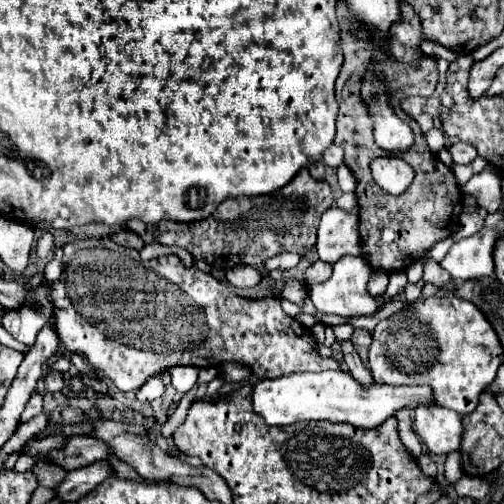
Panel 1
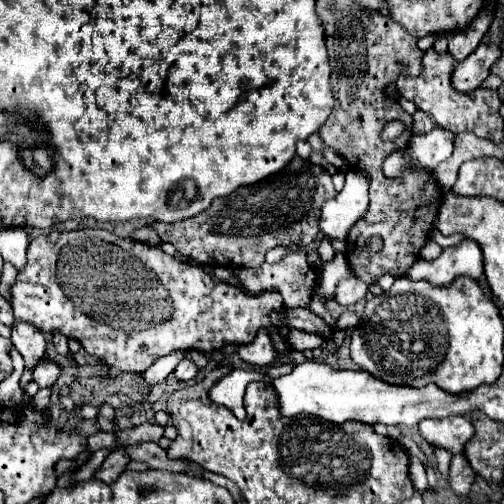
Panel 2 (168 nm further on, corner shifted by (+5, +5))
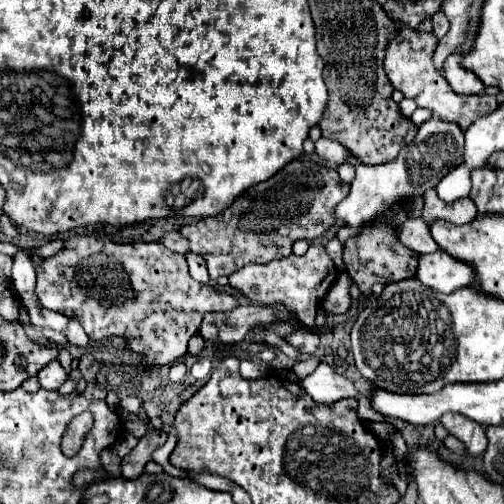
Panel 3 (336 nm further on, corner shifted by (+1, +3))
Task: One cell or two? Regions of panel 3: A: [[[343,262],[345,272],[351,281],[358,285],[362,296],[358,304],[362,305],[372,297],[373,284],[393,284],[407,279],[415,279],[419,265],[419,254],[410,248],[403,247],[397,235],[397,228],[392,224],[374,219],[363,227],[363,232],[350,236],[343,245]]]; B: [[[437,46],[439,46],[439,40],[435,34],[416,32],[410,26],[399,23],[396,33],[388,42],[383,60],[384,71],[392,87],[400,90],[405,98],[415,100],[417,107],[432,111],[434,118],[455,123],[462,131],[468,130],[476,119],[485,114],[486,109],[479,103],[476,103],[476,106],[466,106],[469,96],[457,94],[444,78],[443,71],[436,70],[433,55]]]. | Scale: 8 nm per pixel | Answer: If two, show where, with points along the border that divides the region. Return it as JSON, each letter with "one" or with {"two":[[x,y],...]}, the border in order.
{"A":"one","B":"one"}

